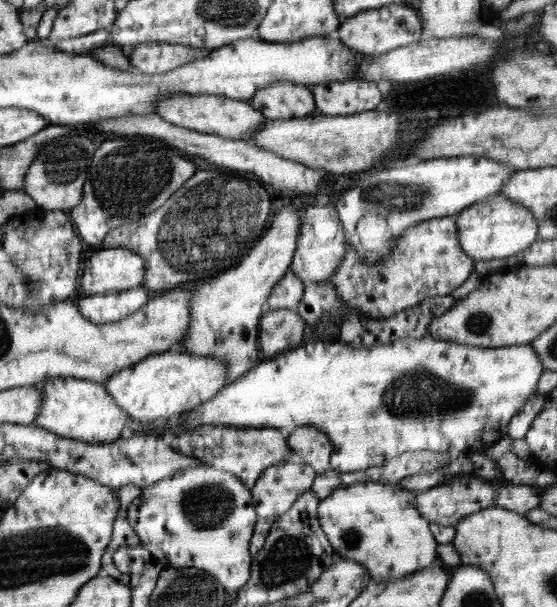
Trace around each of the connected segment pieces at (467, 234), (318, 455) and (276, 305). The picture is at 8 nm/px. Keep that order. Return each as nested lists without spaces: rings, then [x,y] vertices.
[[[502,194],[492,195],[455,215],[462,249],[477,262],[522,253],[539,239],[539,221],[520,203]]]
[[[304,425],[294,429],[294,432],[287,436],[287,440],[294,457],[315,467],[317,474],[329,470],[332,444],[328,436],[324,436],[322,429]]]
[[[289,269],[284,278],[275,285],[271,292],[271,297],[268,298],[268,309],[298,310],[305,292],[306,284],[303,282],[303,279],[299,278]]]

